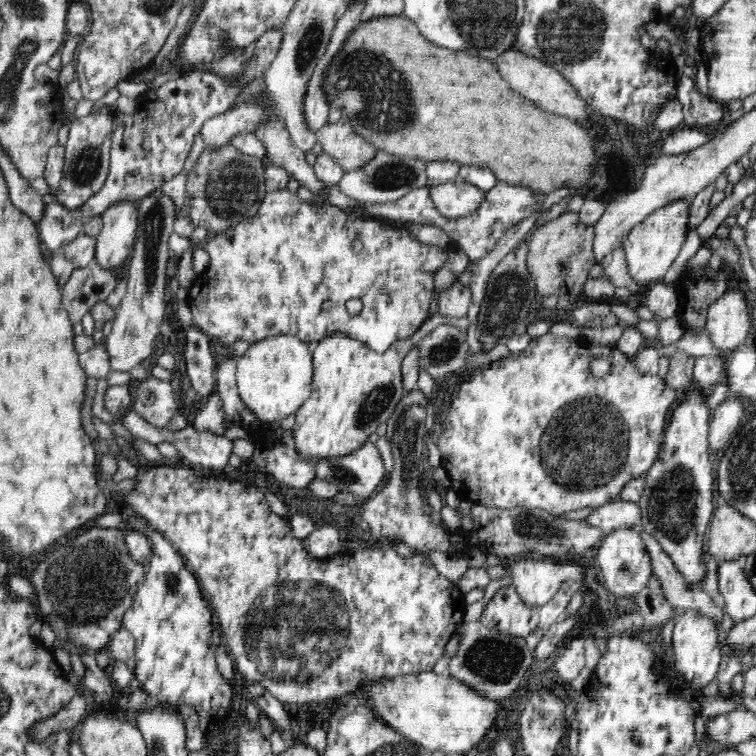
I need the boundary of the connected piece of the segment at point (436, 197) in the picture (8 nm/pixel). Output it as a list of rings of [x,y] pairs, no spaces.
[[[456,178],[429,187],[430,198],[434,206],[446,217],[461,217],[474,211],[485,199],[485,192]]]

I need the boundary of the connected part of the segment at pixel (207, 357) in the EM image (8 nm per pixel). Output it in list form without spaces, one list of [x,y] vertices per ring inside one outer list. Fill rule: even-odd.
[[[187,328],[184,330],[186,344],[184,349],[184,360],[186,372],[199,399],[210,395],[216,390],[216,366],[218,359],[212,357],[210,351],[210,340],[207,335],[199,329]]]

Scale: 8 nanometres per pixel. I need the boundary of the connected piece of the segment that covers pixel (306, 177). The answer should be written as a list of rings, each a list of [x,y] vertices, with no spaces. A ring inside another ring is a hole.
[[[270,120],[254,130],[254,135],[266,145],[266,156],[263,159],[267,165],[282,167],[287,170],[299,186],[316,193],[326,190],[326,185],[315,174],[314,167],[308,165],[305,152],[296,148],[290,135],[287,134],[281,120]]]

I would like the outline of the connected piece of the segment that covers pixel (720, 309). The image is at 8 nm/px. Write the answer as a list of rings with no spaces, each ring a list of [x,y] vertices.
[[[727,285],[722,296],[710,304],[706,312],[704,327],[711,344],[726,355],[744,344],[750,328],[744,289]]]

